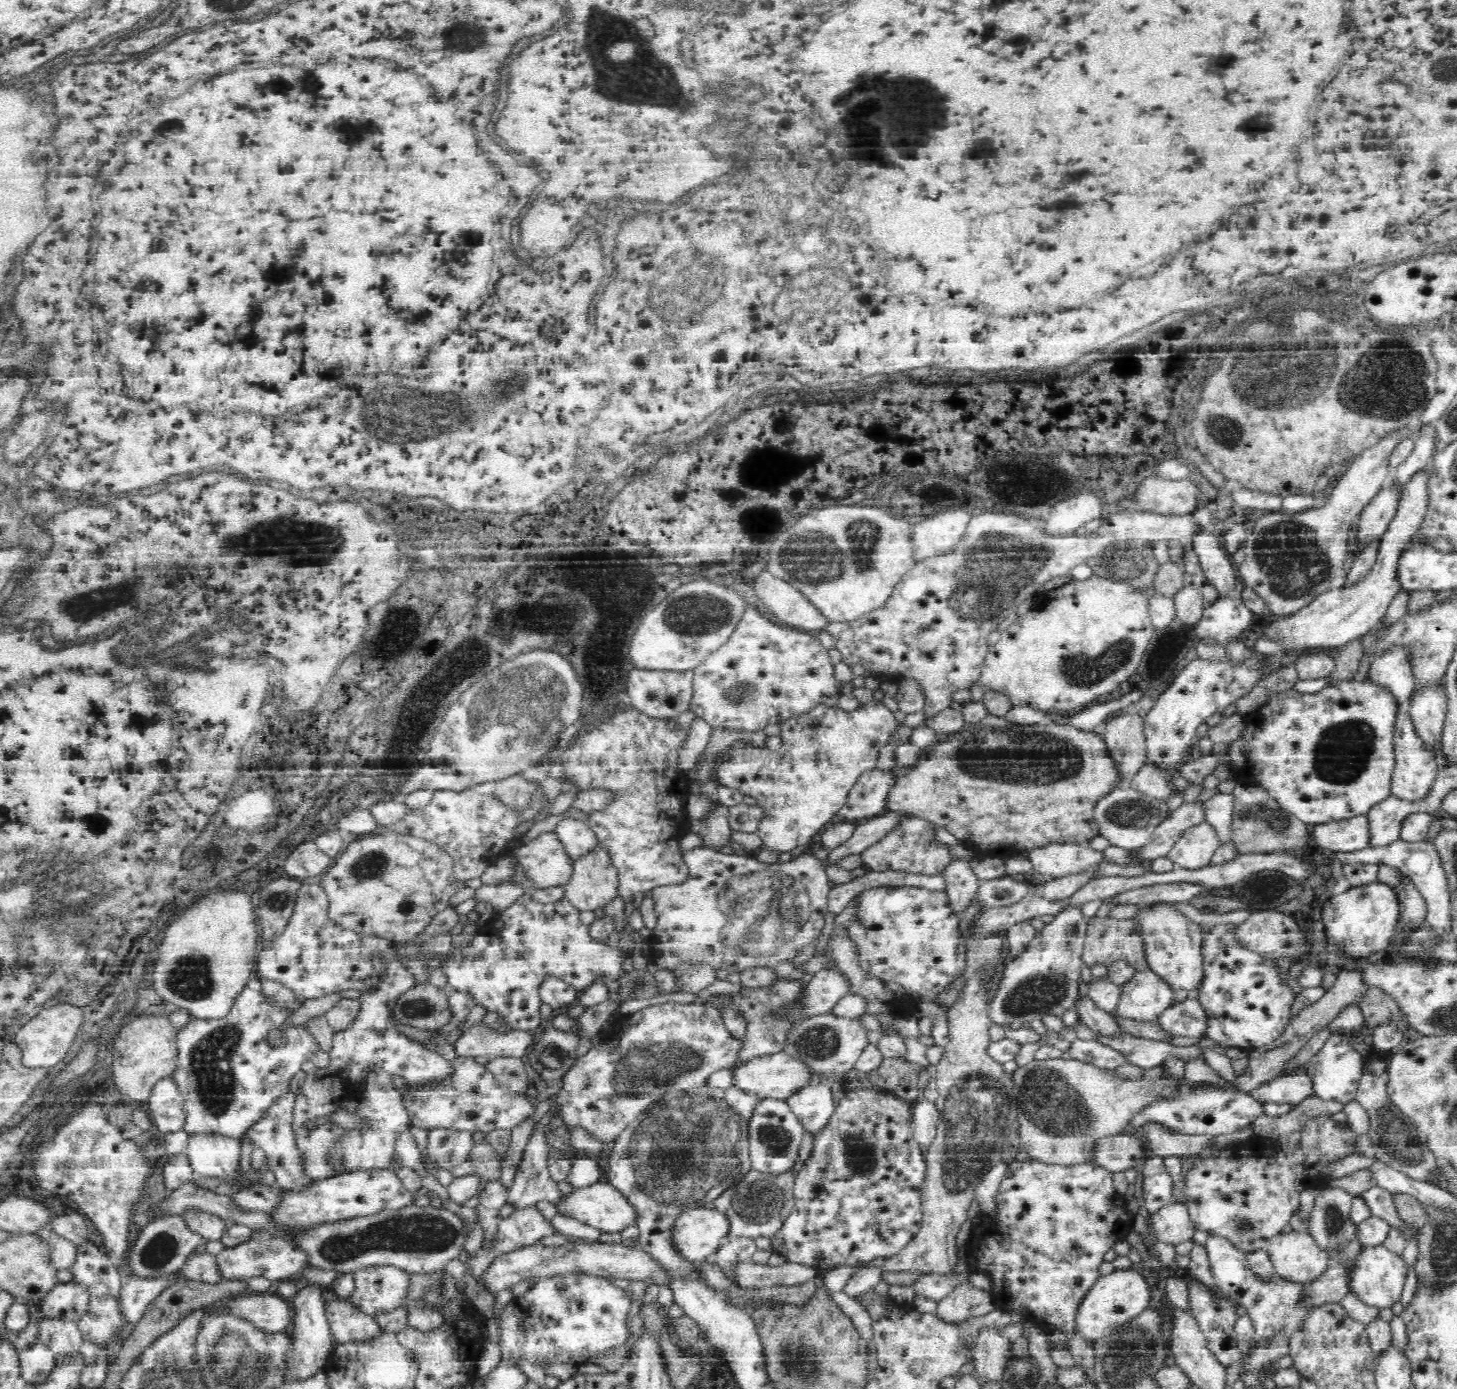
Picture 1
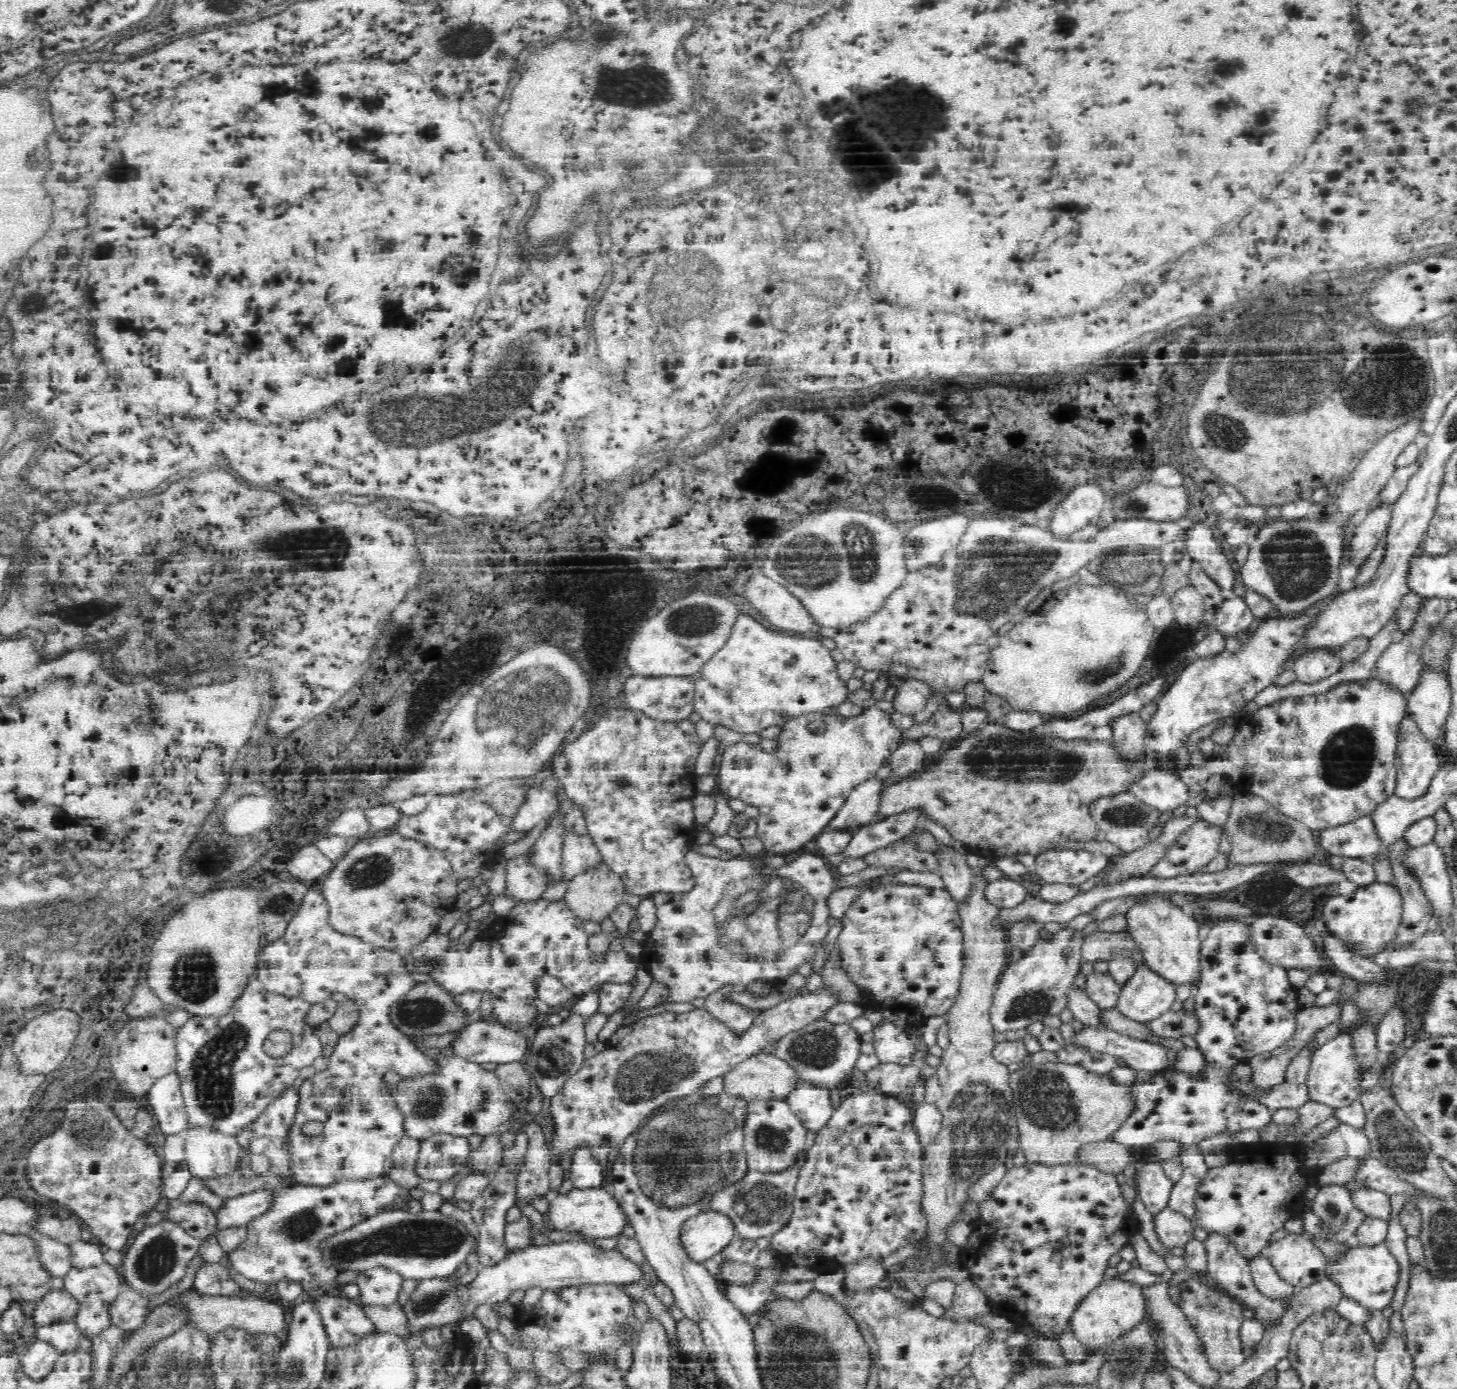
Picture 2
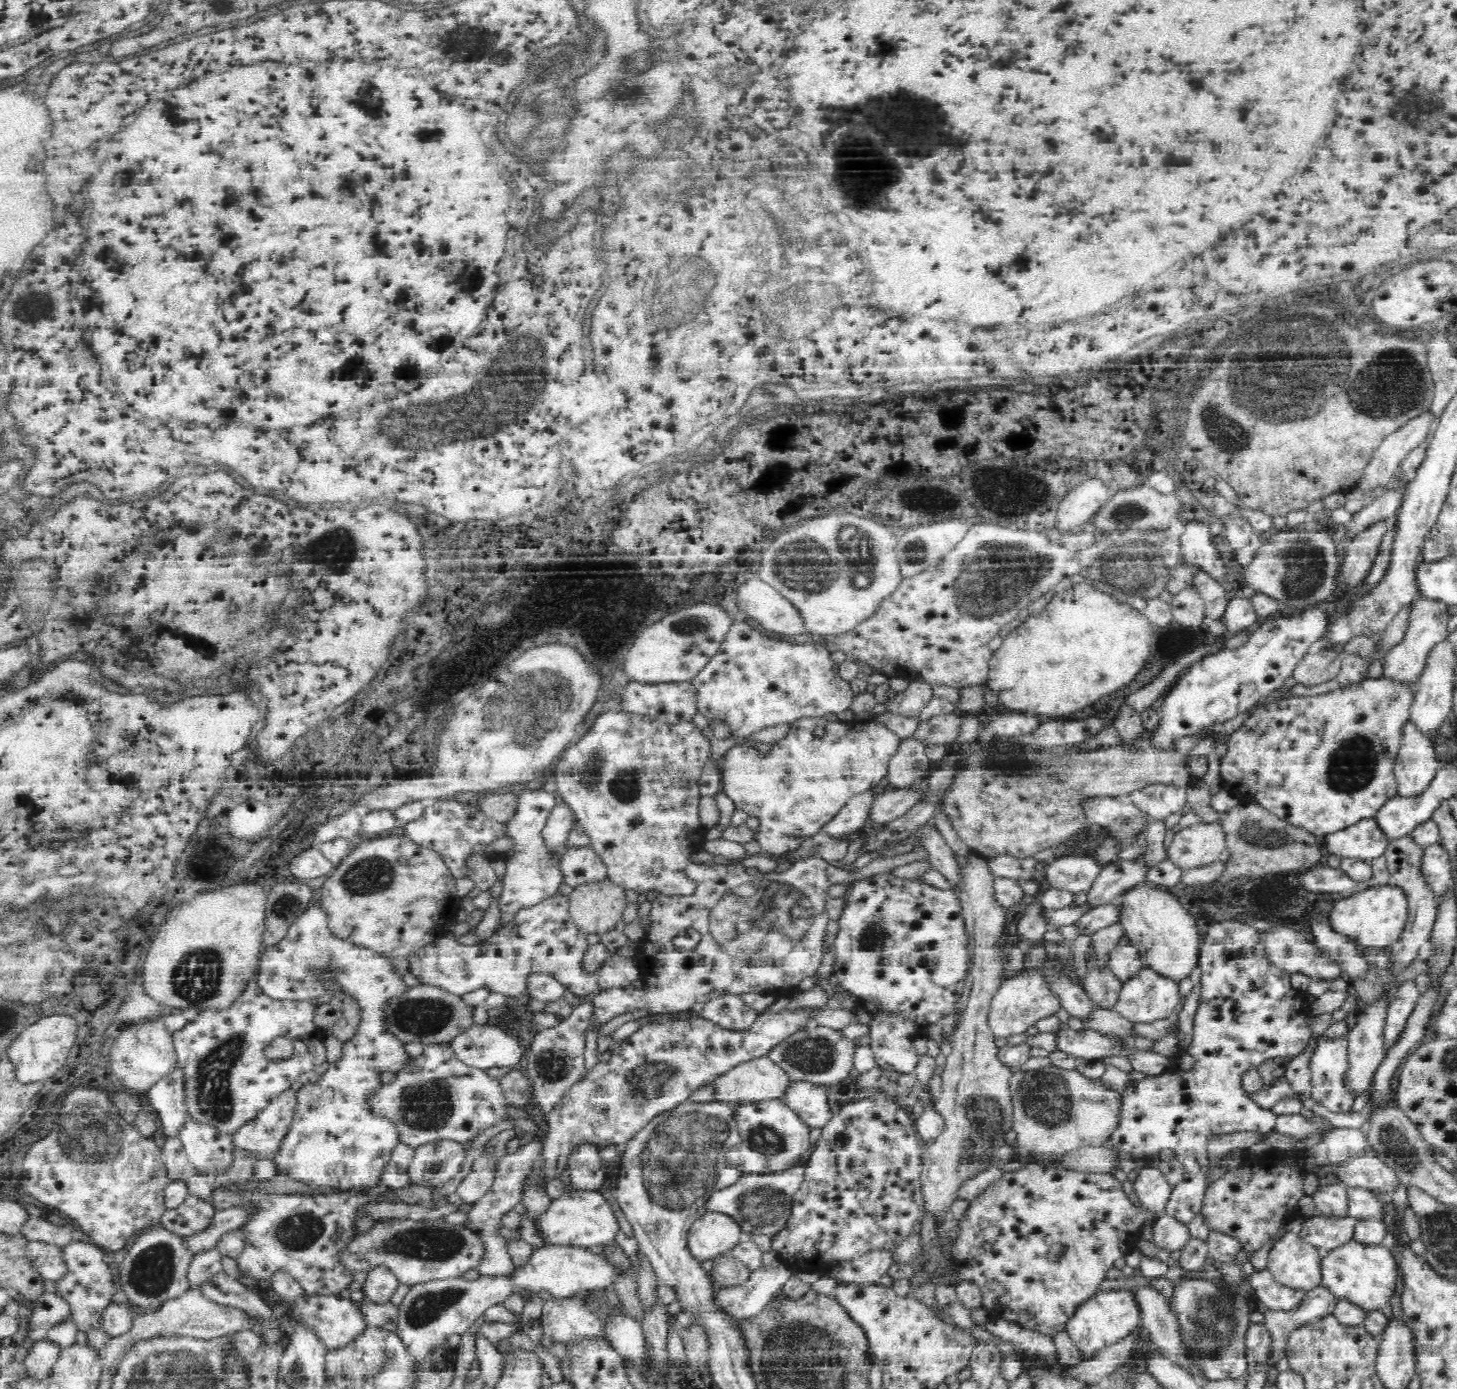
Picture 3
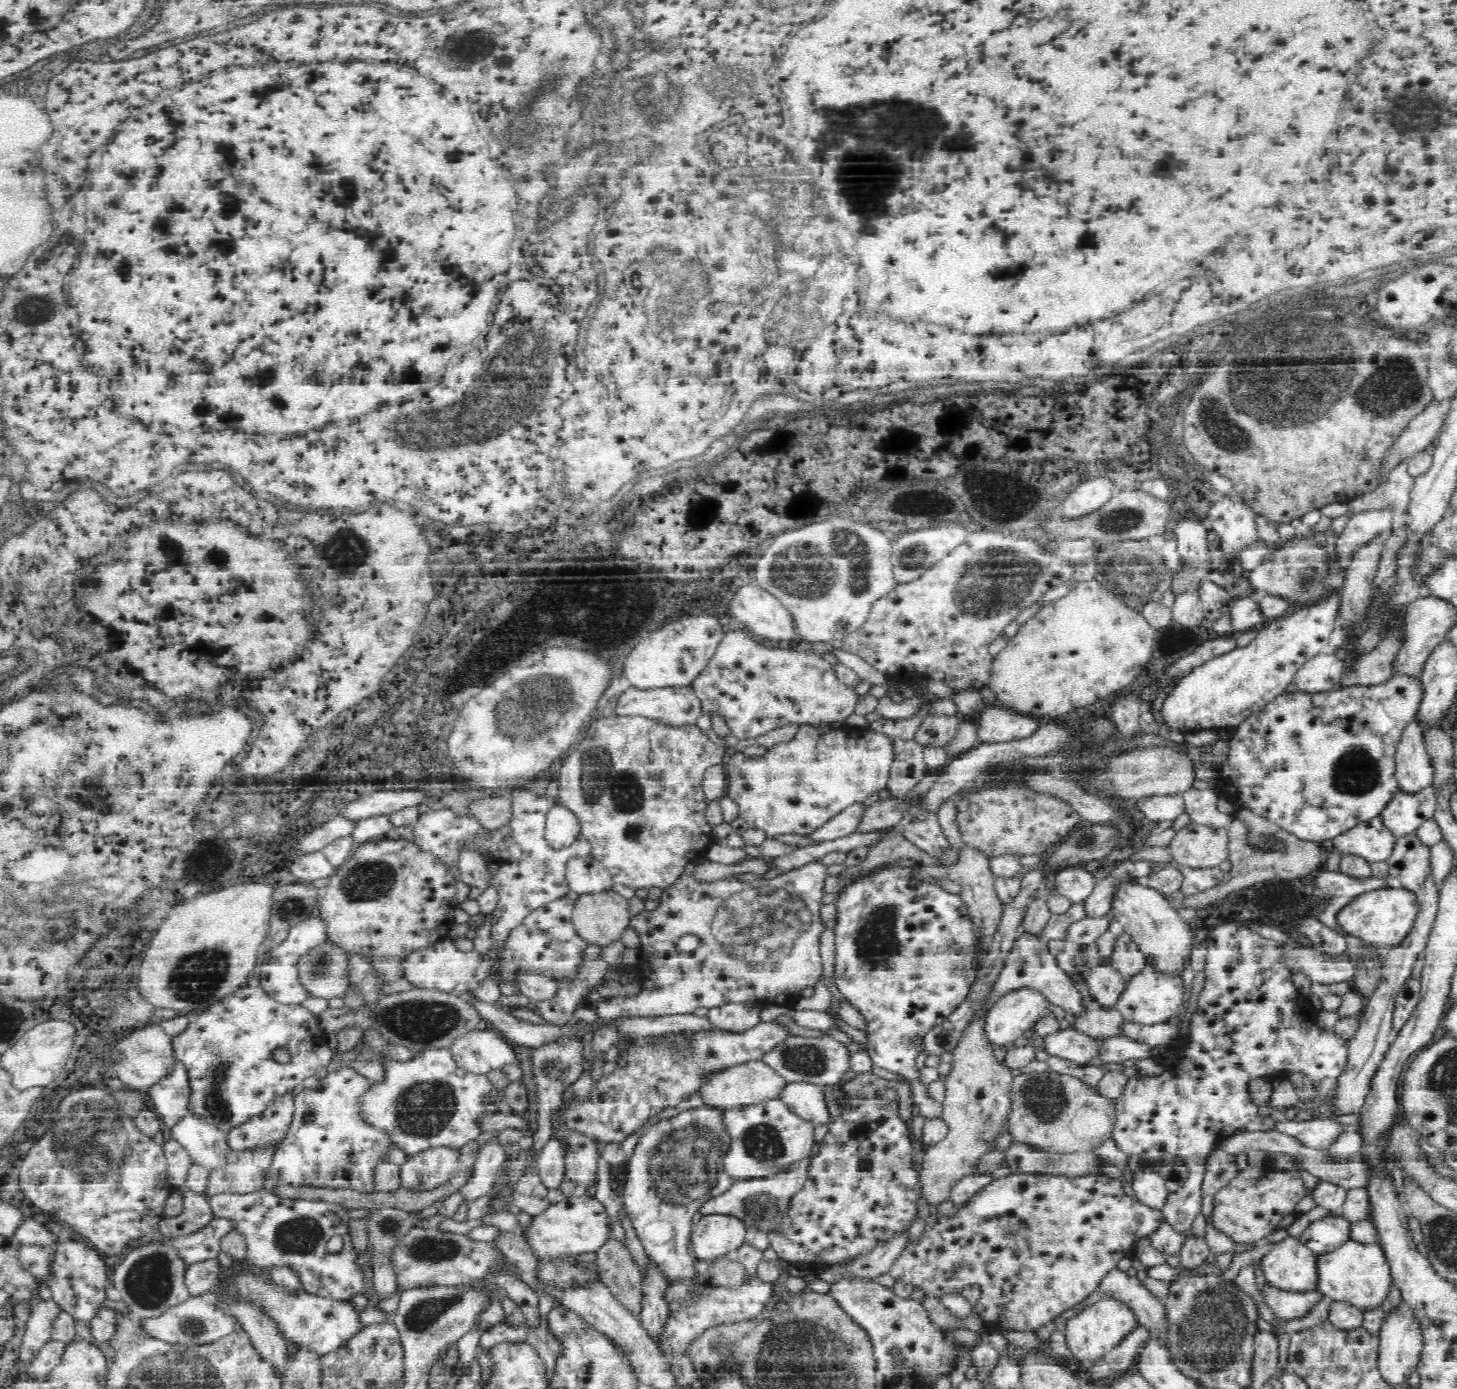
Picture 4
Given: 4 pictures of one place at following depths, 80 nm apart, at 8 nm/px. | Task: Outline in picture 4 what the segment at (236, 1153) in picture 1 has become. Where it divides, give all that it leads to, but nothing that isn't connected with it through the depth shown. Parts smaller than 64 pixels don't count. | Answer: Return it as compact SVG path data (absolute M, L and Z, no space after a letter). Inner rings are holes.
M186 1112L170 1129L169 1138L178 1142L182 1148L188 1151L193 1163L212 1170L224 1164L224 1159L230 1150L227 1149L227 1134L208 1125L202 1118L194 1113Z

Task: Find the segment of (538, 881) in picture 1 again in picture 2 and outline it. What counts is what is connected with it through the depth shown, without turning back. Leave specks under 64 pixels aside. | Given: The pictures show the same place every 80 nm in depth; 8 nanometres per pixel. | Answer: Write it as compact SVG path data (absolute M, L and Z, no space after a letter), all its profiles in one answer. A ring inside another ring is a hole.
M563 800L558 807L558 814L560 816L552 817L550 824L540 833L531 848L531 852L533 852L531 859L540 868L549 870L558 880L563 880L560 862L564 835L566 834L564 814L572 808L572 804Z

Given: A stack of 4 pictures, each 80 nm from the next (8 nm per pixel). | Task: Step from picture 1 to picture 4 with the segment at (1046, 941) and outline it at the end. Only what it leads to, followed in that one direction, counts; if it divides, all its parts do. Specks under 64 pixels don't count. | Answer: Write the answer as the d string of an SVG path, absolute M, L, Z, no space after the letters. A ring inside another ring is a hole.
M1024 989L1012 993L1003 1001L997 1002L997 1005L989 1010L984 1018L983 1036L986 1039L986 1045L994 1052L996 1049L1006 1048L1010 1043L1018 1040L1023 1032L1032 1027L1037 1021L1049 1012L1049 1002L1038 993Z

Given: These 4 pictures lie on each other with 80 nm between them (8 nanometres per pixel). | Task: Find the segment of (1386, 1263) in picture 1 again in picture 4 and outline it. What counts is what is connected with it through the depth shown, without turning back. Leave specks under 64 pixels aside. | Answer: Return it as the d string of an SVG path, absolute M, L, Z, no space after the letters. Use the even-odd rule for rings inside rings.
M1348 1240L1330 1253L1316 1256L1317 1289L1332 1301L1347 1302L1361 1309L1380 1307L1392 1281L1380 1246Z

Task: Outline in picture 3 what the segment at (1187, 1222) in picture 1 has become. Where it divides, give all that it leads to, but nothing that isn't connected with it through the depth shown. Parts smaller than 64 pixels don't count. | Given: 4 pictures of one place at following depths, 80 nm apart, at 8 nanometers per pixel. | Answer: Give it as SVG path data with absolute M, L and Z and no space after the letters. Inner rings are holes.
M1163 1214L1152 1227L1152 1242L1163 1251L1172 1253L1183 1250L1187 1243L1193 1241L1186 1225Z

